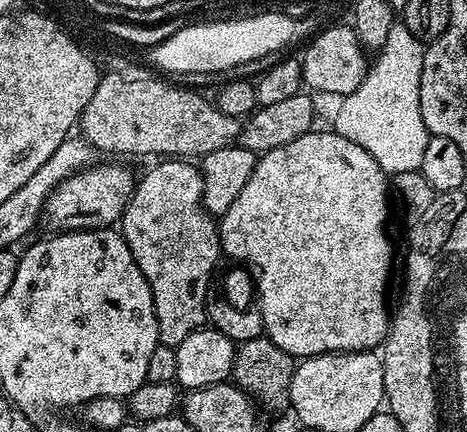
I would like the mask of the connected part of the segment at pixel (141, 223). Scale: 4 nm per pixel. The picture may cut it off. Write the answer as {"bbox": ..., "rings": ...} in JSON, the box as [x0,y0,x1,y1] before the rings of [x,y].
{"bbox":[118,160,222,347],"rings":[[[160,160],[136,183],[118,233],[132,254],[132,263],[148,281],[163,345],[175,347],[205,325],[204,297],[216,261],[222,258],[218,226],[202,209],[200,171],[188,160]]]}

